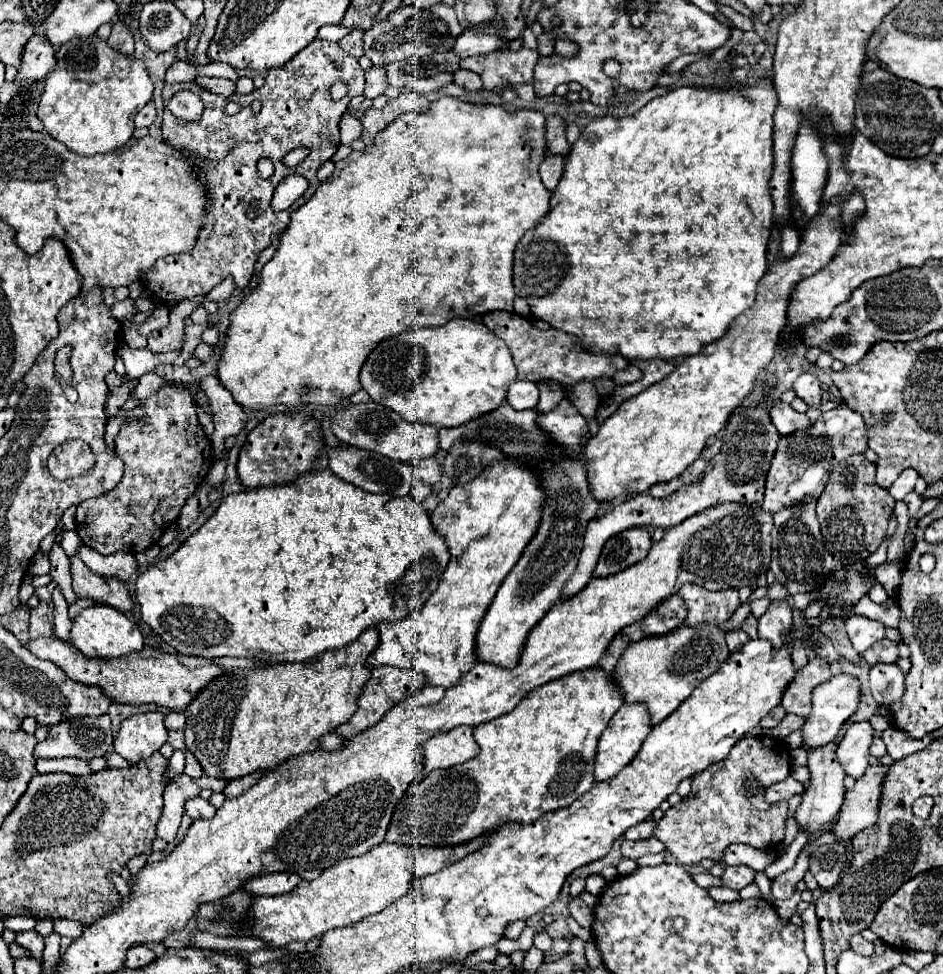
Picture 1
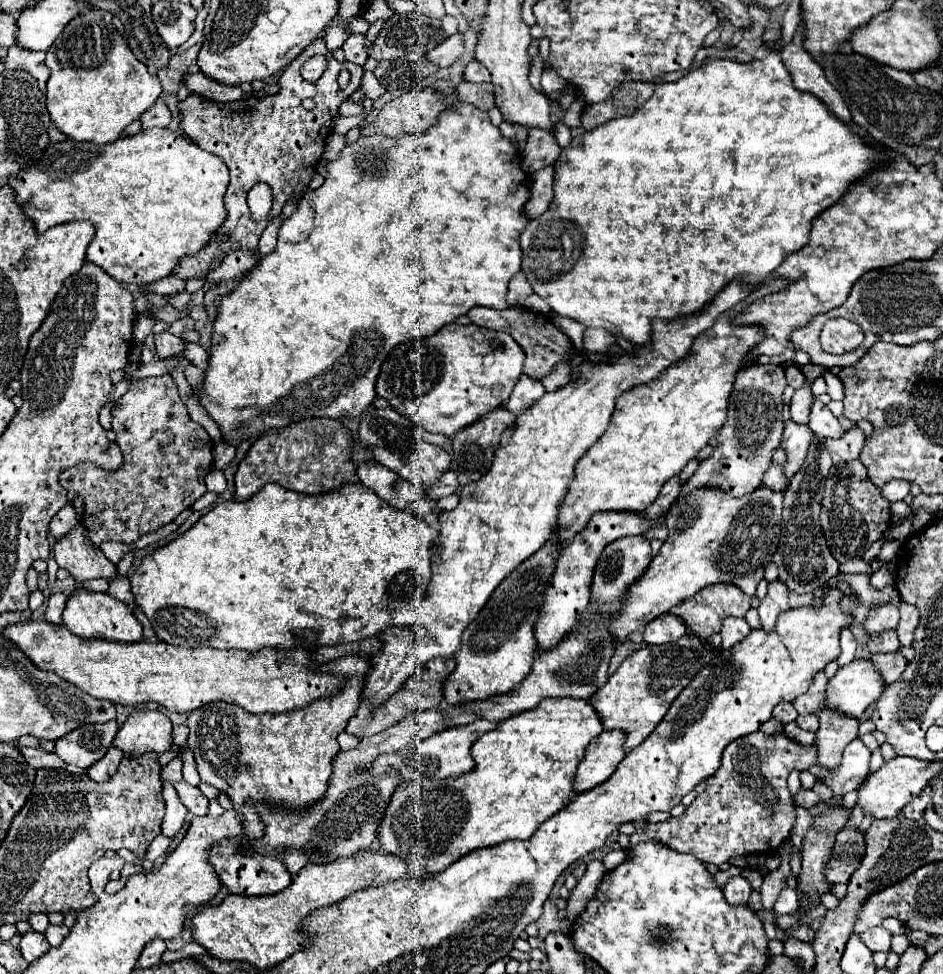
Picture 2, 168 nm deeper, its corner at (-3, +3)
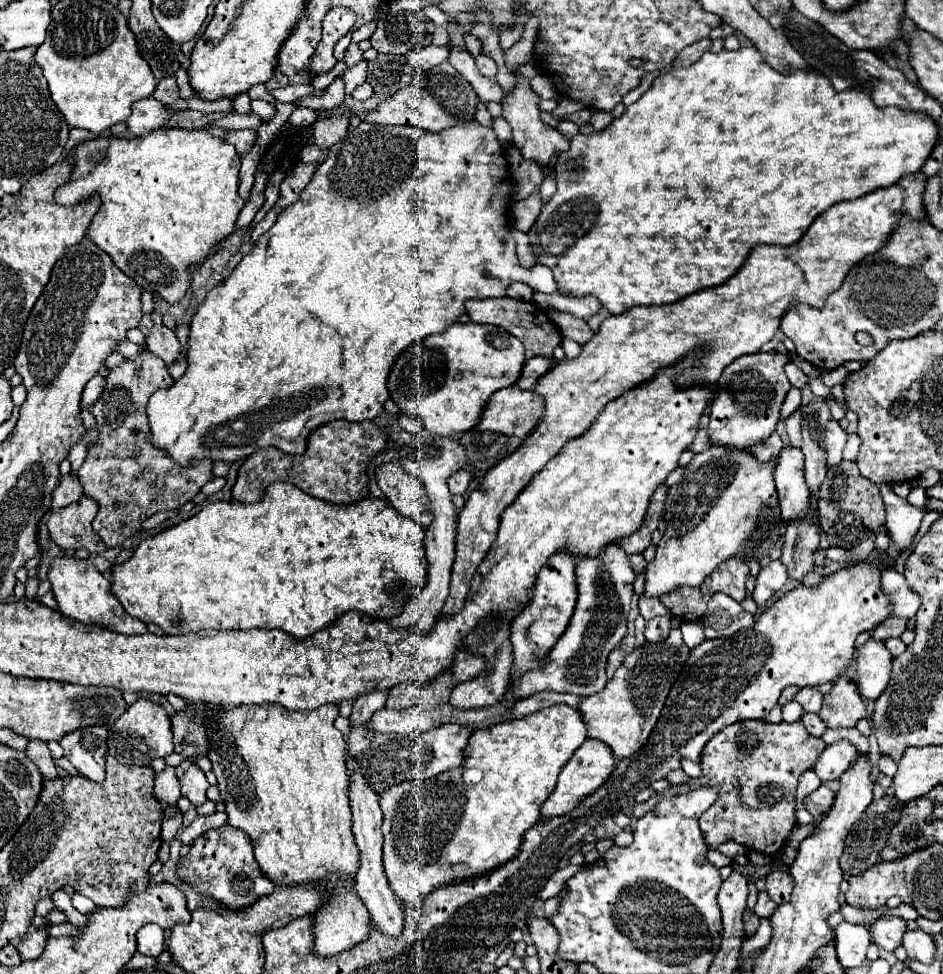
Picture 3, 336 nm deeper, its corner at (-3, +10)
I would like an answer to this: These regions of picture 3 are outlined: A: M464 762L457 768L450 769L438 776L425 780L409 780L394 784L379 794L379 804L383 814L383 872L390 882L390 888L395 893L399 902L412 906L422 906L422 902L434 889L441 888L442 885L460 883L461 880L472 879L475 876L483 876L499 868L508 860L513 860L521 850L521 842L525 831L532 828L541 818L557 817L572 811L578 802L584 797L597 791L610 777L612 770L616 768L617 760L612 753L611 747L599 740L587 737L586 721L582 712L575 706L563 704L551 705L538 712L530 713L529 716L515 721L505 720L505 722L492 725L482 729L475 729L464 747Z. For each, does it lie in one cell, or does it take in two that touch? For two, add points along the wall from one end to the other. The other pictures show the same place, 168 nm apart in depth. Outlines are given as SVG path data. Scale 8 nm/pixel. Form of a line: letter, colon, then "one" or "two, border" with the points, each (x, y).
A: two, border (587, 737), (559, 771), (553, 790), (541, 804), (541, 817)

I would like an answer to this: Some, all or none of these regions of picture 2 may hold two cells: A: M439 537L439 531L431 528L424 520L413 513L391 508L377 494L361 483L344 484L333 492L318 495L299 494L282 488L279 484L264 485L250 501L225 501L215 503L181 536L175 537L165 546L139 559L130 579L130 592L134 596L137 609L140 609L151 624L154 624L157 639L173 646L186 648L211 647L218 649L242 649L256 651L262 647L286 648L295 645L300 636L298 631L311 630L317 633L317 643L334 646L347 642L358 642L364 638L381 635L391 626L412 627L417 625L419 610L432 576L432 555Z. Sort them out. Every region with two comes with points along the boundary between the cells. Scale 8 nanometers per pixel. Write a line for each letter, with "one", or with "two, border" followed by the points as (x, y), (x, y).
A: one

